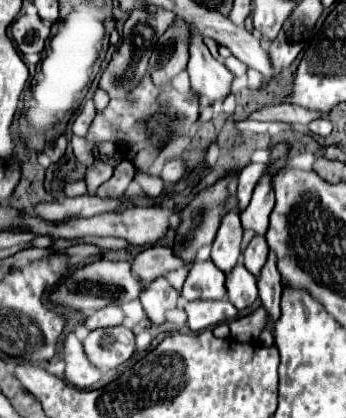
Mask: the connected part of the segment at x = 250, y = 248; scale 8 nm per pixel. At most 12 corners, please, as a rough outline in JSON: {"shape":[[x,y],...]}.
{"shape":[[254,236],[244,250],[244,266],[258,276],[268,256],[264,236]]}

